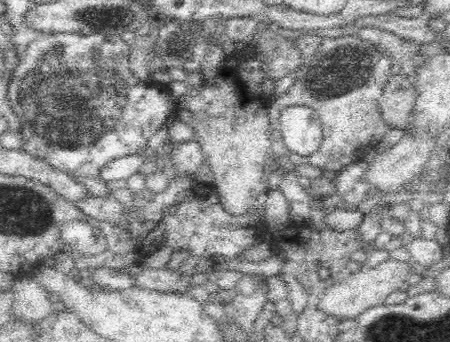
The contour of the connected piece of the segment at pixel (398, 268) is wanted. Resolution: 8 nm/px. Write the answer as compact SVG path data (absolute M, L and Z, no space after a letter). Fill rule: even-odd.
M394 255L376 266L362 264L357 272L353 272L343 278L340 282L334 283L327 288L320 298L320 307L328 314L340 317L340 320L358 318L367 308L379 305L392 292L402 286L408 280L412 272L410 260L401 261Z

